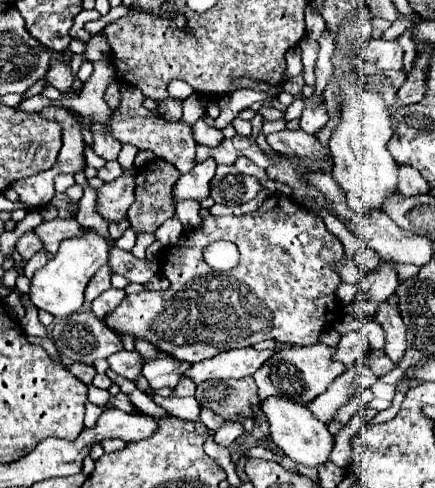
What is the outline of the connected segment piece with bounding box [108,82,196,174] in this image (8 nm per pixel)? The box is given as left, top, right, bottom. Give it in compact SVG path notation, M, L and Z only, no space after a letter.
M120 82L120 108L118 114L112 114L110 118L110 132L120 142L130 142L138 148L152 150L158 158L172 162L180 170L180 174L186 174L188 170L192 170L192 166L196 166L196 140L192 136L192 126L184 120L164 120L164 116L160 116L158 112L148 110L144 106L144 100L146 96L142 94L142 90L138 90L136 86L128 86L128 82Z

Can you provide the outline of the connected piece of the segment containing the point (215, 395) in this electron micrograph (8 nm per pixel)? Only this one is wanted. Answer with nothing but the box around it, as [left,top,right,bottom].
[196,376,260,418]

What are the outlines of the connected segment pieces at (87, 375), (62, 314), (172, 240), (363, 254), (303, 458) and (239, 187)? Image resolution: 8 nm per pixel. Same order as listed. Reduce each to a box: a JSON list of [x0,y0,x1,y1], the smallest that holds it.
[[68,364,96,384],[30,228,112,318],[156,218,184,248],[354,248,380,274],[262,398,334,470],[210,166,260,206]]

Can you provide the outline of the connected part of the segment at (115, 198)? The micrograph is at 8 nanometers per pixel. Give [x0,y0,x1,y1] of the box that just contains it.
[98,166,136,222]

